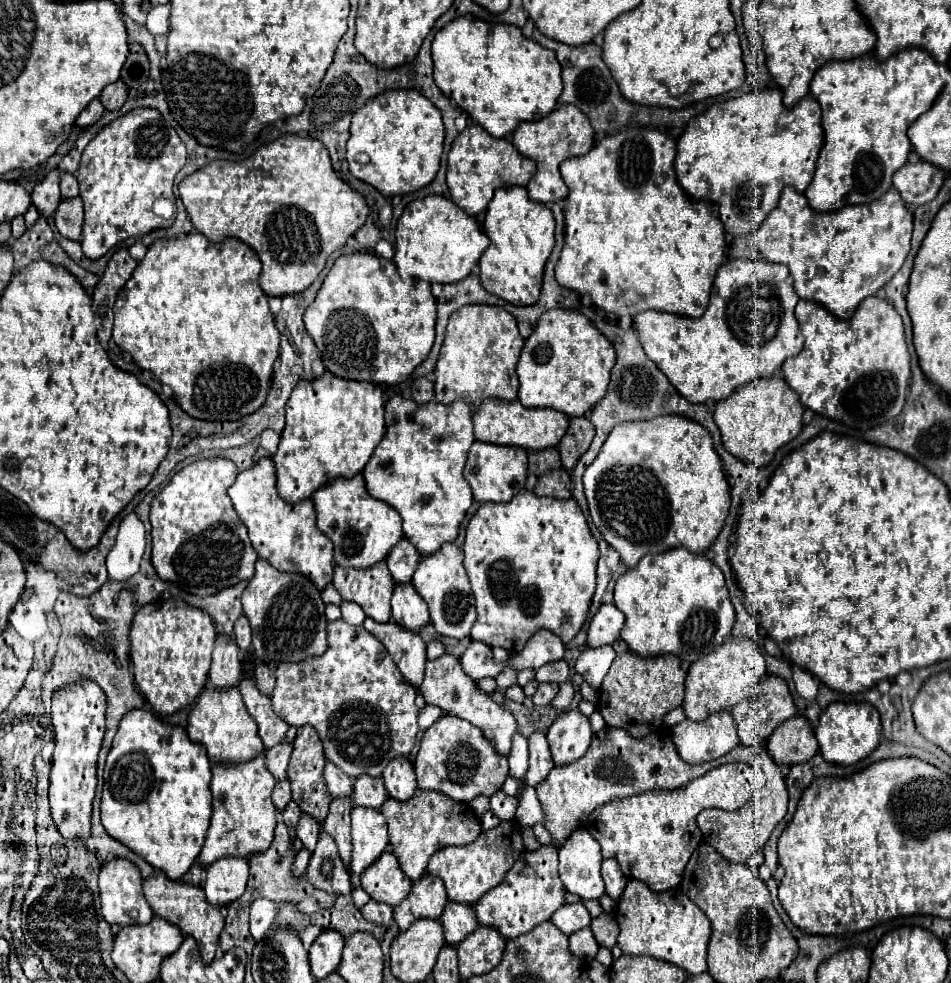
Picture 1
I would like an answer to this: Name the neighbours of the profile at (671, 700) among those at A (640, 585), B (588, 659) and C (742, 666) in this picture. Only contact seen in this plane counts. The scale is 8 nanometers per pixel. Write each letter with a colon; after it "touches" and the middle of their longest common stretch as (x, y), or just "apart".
A: touches (656, 655)
B: touches (607, 672)
C: touches (684, 688)

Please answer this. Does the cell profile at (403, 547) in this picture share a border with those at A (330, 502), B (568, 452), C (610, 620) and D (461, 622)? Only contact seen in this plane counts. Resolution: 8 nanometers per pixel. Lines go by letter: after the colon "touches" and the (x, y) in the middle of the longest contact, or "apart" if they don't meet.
A: touches (393, 547)
B: apart
C: apart
D: touches (415, 569)

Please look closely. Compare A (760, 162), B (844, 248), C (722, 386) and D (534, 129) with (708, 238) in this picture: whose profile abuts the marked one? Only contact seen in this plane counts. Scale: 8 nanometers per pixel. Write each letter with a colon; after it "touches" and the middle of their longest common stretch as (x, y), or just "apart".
A: touches (692, 196)
B: apart
C: touches (686, 315)
D: touches (563, 161)

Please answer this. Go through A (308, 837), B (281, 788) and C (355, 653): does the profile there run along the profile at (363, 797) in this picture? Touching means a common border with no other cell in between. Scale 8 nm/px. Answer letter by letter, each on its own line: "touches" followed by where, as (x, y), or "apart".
A: apart
B: apart
C: touches (368, 774)

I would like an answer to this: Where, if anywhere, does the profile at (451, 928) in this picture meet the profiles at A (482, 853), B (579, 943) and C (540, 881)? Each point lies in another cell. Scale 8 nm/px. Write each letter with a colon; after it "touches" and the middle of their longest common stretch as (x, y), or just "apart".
A: touches (460, 902)
B: apart
C: touches (475, 914)

